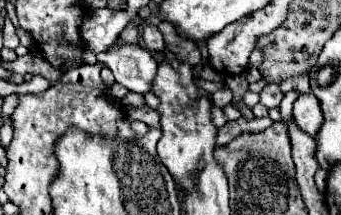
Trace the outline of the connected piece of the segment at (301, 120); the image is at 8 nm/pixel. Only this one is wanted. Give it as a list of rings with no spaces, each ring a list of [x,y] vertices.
[[[313,93],[297,97],[297,101],[293,103],[293,121],[301,131],[315,137],[321,127],[321,107]]]

